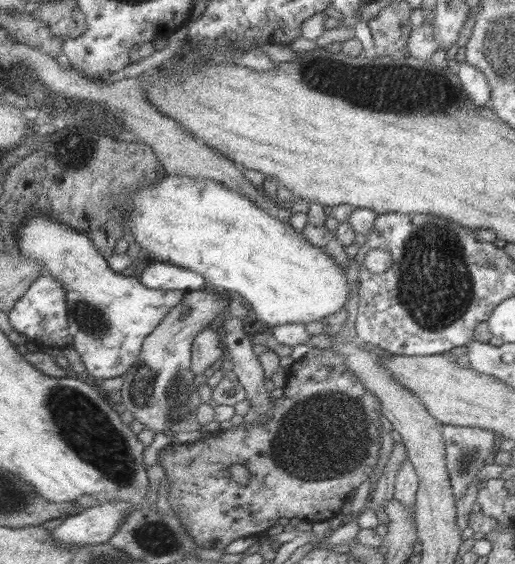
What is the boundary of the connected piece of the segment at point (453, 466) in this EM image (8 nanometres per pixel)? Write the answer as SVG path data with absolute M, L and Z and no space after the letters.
M442 425L446 444L446 467L450 474L451 490L459 500L469 485L475 482L485 459L498 450L499 439L489 431L477 427Z

